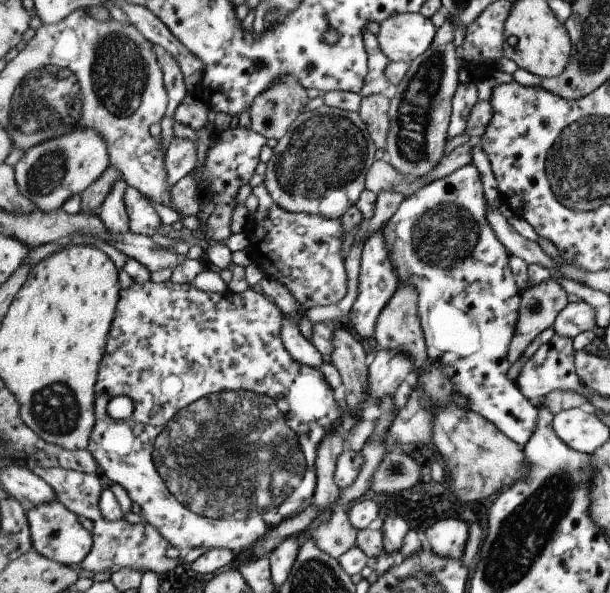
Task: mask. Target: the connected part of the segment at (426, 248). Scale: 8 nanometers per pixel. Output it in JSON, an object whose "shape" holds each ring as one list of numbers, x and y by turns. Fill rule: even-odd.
{"shape":[[471,163,468,166,454,171,451,175,433,180,430,184,423,186,416,194,407,197,401,204,399,211,386,223,383,231,388,246,390,247,390,258,395,264,397,273,400,275,400,283,414,283,419,290,419,315,421,316,426,342,428,343,428,355,430,359,439,362,440,366,443,366,444,370,447,370,447,373,452,377,453,383,458,390,456,393,467,397,469,409,491,420,507,437,525,446,530,441,534,431,537,430,540,409,537,403,531,401,520,390,517,383,511,381,509,375,507,375,507,371,511,369,510,347,518,327,520,311,522,309,522,293,524,290,515,281,515,275,513,275,511,265,509,265,510,254,507,251,506,245,498,238,495,230,491,227,490,221,487,219,487,208,488,201,484,191,481,172,475,164]]}

